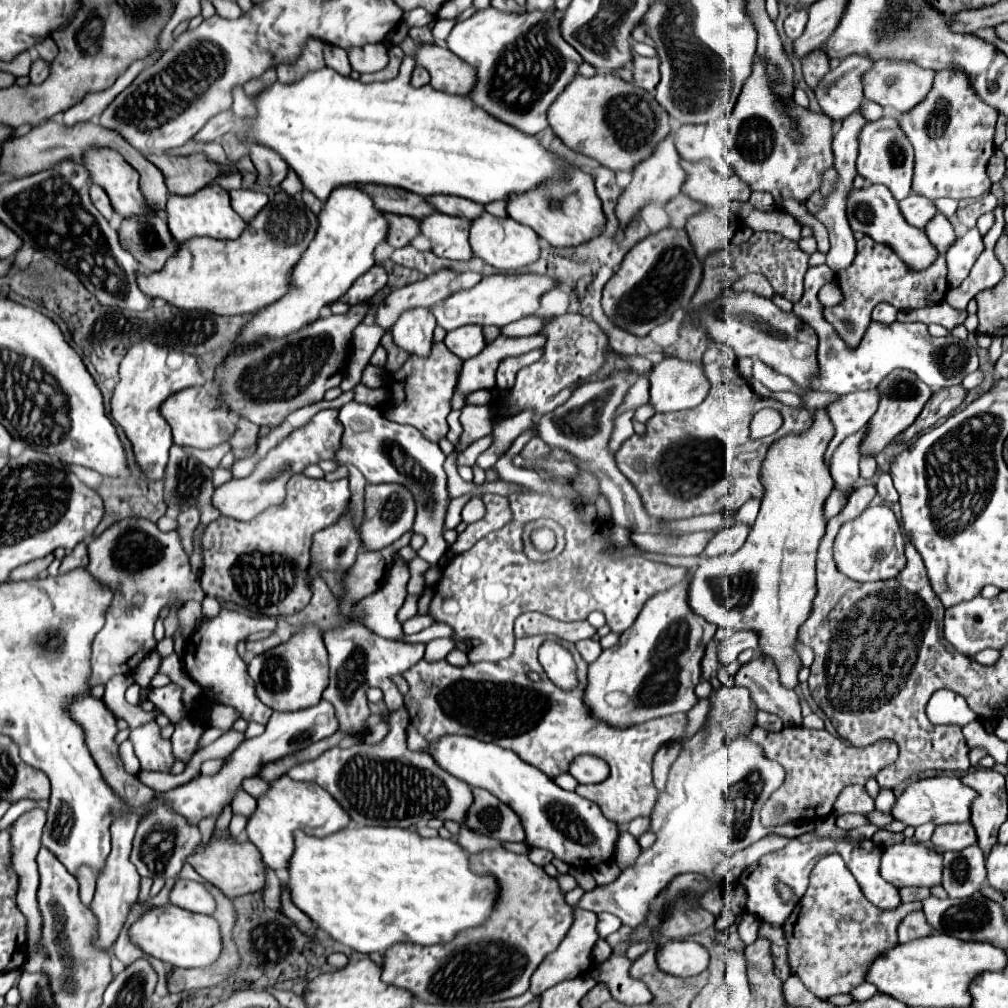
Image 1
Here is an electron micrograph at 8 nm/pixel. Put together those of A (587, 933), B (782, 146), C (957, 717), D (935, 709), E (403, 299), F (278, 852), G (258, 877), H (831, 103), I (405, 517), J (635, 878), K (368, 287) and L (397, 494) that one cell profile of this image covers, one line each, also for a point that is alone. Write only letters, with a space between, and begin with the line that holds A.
A
B
C D
E
F
G
H
I L
J
K

